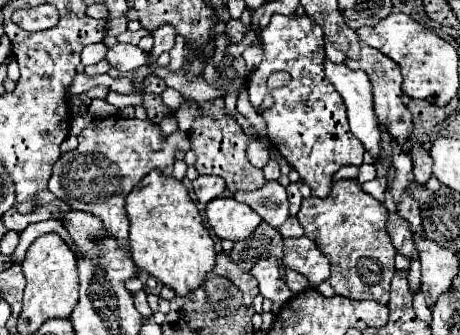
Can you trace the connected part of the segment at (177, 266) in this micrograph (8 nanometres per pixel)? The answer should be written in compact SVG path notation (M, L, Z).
M151 170L127 194L125 210L129 218L129 246L137 266L173 288L177 296L199 288L215 266L215 246L183 182L165 176L161 170Z

